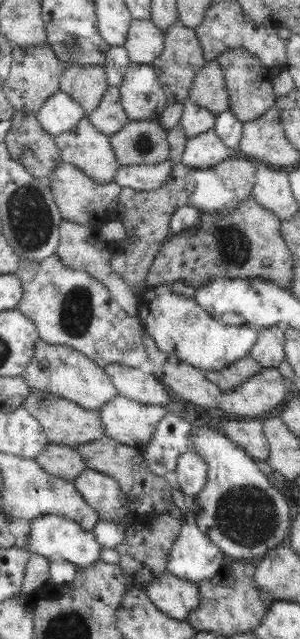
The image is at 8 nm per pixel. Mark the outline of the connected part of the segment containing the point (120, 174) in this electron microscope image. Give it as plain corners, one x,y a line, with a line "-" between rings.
170,158
155,165
119,166
113,182
119,187
129,187
142,192
154,190
161,187
161,184
167,180
173,166
175,162

